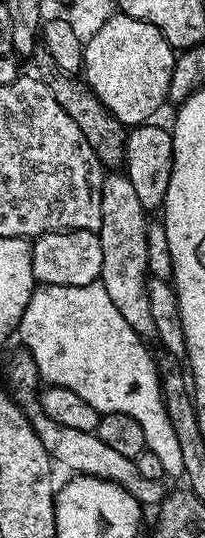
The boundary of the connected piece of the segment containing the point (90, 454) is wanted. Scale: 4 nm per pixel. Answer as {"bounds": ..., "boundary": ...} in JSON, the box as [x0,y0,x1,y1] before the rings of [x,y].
{"bounds":[29,409,168,507],"boundary":[[[41,409],[35,410],[34,413],[29,416],[32,427],[36,431],[40,443],[44,444],[44,449],[48,451],[55,464],[70,469],[69,472],[76,475],[100,477],[108,481],[115,481],[118,485],[124,486],[144,507],[149,507],[149,505],[156,507],[162,503],[168,492],[168,487],[165,487],[166,483],[163,480],[144,478],[144,475],[137,470],[134,459],[117,452],[113,447],[109,447],[95,432],[90,433],[63,427],[44,415]]]}

